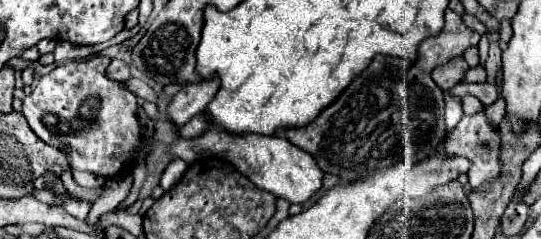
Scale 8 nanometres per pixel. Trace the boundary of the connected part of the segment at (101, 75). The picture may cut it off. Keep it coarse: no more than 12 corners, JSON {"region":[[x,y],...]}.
{"region":[[111,58],[41,76],[23,116],[71,168],[113,178],[141,142]]}

